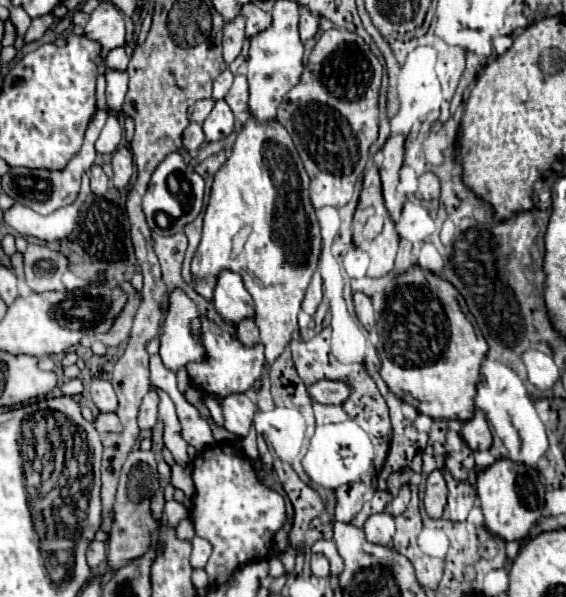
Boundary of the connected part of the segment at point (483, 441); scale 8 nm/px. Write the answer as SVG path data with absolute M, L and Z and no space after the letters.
M475 410L475 416L461 424L461 436L465 438L471 450L487 450L491 446L491 432L481 410Z

